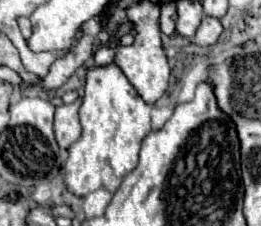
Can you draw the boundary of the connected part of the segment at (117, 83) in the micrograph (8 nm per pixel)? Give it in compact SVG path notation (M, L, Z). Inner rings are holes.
M116 64L88 70L80 106L82 138L68 148L70 156L66 162L64 182L72 194L84 198L100 188L108 192L118 190L124 176L136 168L142 138L152 130L150 110L152 106L138 96Z

